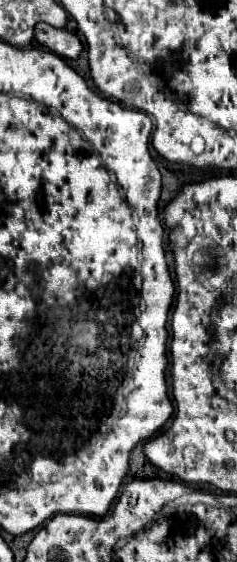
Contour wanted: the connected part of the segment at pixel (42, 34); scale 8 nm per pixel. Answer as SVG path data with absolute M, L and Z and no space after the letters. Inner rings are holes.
M37 24L35 40L37 40L39 44L43 44L47 50L55 52L57 56L69 58L69 60L79 58L81 50L83 50L79 38L77 38L73 32L69 32L69 30L59 30L59 28L53 28L53 26L49 26L49 24Z

